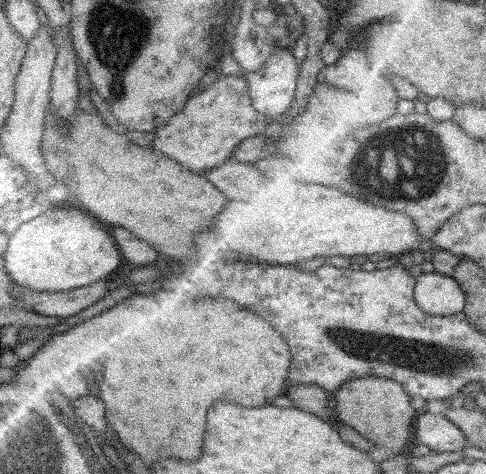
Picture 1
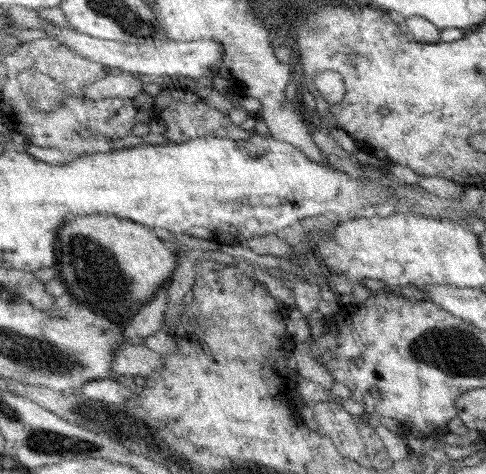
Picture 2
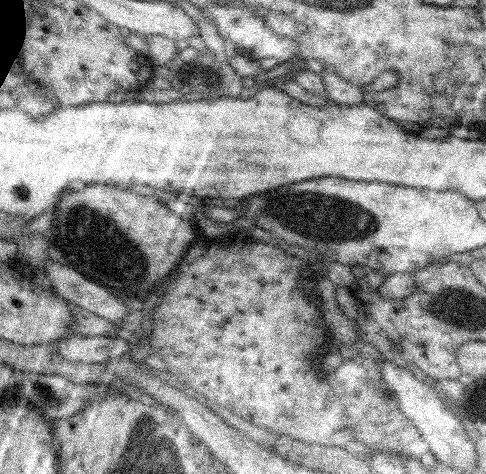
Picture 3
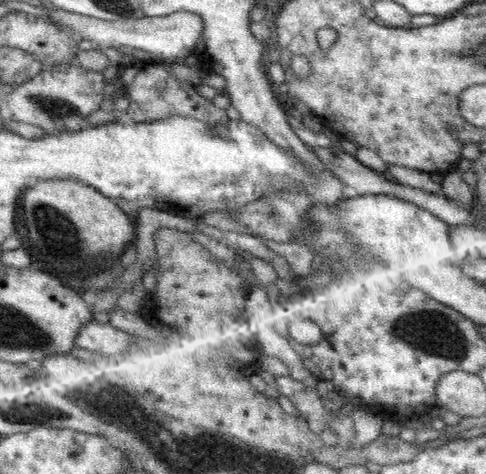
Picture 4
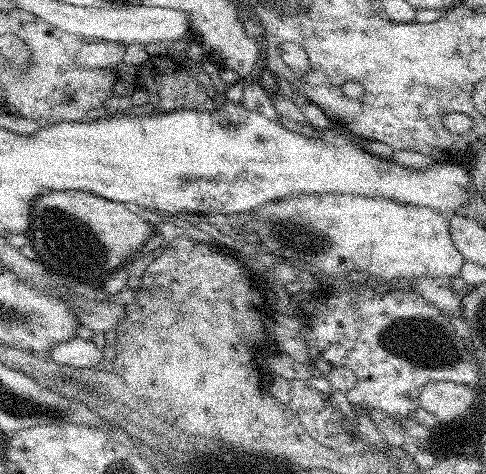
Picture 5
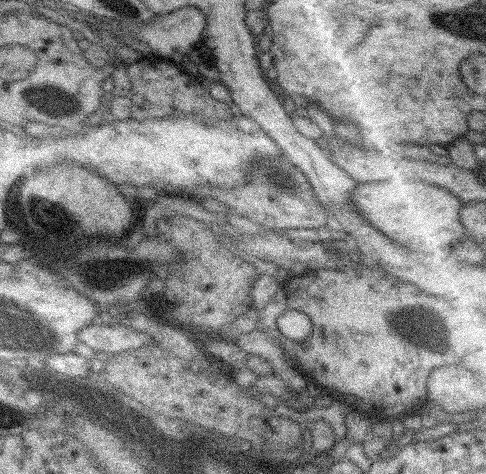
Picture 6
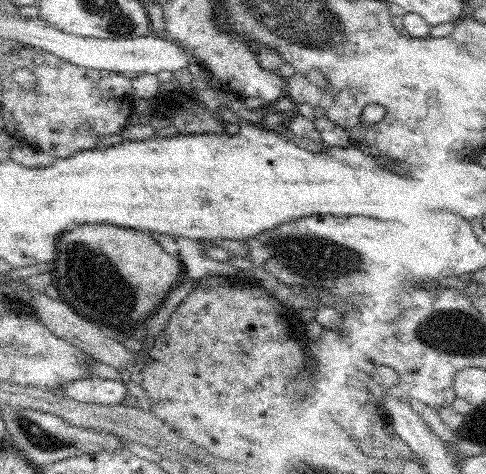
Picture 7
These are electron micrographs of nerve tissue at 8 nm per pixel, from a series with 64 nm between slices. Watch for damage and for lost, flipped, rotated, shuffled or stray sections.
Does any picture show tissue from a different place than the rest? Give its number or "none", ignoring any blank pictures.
1

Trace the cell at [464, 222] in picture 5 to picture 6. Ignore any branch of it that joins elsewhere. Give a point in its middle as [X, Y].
[482, 220]

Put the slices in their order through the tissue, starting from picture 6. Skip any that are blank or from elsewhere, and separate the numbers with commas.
6, 4, 2, 5, 7, 3

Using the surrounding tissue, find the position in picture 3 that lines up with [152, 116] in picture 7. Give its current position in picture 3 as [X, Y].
[168, 83]

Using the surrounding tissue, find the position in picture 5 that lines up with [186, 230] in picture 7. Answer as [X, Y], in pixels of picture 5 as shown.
[162, 203]

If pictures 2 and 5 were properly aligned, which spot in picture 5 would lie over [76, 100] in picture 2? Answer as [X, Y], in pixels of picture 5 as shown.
[54, 71]

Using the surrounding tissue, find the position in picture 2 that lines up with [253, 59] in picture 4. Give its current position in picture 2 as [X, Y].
[284, 80]

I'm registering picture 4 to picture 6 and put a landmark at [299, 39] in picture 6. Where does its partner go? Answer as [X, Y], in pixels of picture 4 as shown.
[311, 55]

